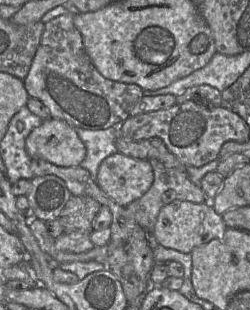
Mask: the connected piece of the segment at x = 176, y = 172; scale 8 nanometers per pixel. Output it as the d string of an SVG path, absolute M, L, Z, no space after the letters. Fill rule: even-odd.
M156 159L147 161L153 169L153 183L142 197L128 204L126 209L148 233L152 233L160 210L173 201L211 202L207 200L200 184L191 181L185 169L168 168Z

